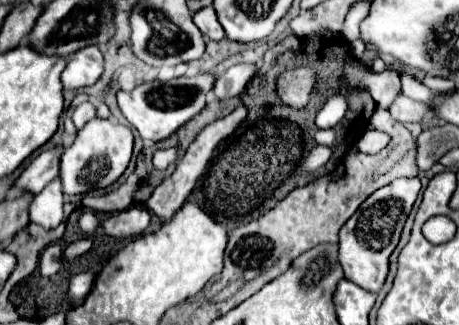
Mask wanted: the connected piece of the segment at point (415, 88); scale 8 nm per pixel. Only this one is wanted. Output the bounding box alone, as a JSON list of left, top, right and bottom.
[400,72,436,102]

